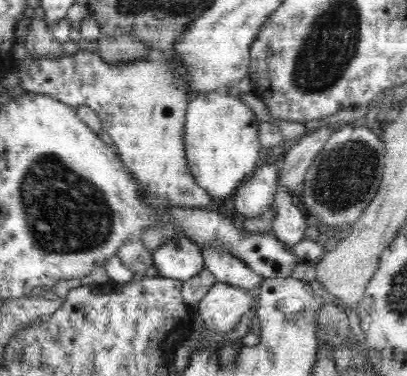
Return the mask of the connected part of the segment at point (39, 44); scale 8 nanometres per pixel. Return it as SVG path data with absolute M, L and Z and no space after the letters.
M36 17L31 20L24 42L27 52L36 58L58 58L65 54L62 43L54 38L46 20Z

